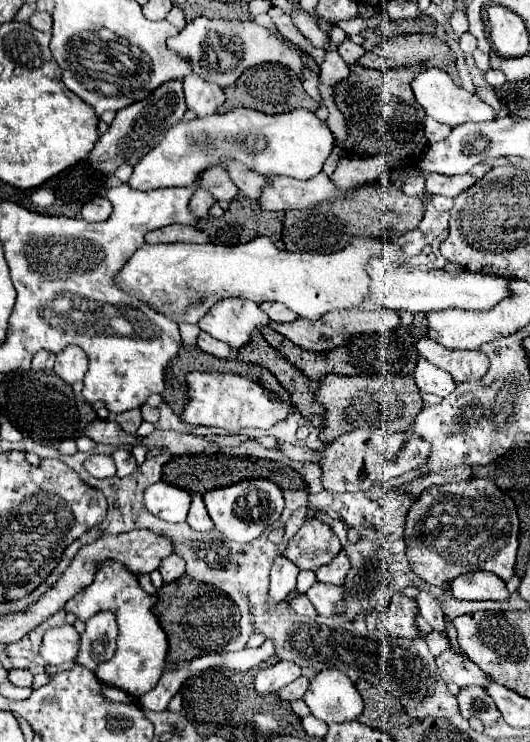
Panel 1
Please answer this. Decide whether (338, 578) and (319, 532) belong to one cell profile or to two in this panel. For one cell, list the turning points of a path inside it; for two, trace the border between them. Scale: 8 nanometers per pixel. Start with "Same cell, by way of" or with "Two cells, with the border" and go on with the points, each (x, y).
Two cells, with the border (315, 571), (320, 566), (323, 566), (324, 564), (329, 564), (341, 551)

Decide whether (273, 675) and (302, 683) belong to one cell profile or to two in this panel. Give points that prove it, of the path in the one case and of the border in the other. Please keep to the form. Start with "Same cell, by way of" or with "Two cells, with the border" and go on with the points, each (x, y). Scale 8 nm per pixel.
Two cells, with the border (278, 693), (282, 688), (284, 688), (284, 686), (287, 686), (288, 684), (290, 684), (290, 682), (297, 680), (298, 678), (300, 678), (301, 675)

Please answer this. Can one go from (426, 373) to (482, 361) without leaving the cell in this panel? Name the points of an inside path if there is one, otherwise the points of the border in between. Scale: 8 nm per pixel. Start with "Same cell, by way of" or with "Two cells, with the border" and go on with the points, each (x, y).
Two cells, with the border (419, 357), (424, 357), (434, 366), (449, 372), (454, 382), (457, 383)

